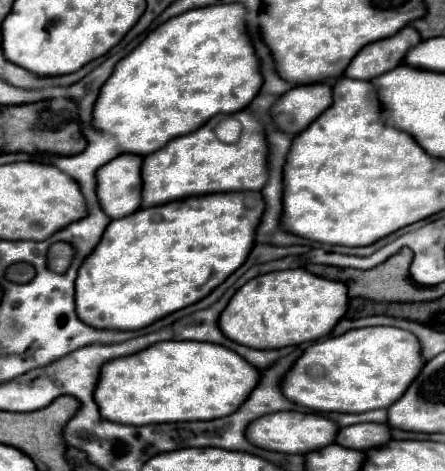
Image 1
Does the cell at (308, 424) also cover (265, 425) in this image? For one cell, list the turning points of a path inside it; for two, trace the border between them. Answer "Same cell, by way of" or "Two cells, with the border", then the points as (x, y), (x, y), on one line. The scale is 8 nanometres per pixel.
Same cell, by way of (292, 432)

